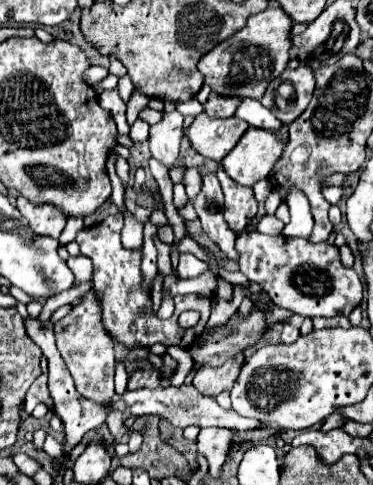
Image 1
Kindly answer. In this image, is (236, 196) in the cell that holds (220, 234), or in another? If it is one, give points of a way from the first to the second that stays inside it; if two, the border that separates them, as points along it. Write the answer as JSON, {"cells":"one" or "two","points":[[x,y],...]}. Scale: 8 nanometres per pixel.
{"cells":"two","points":[[216,172],[216,175],[219,177],[221,188],[225,197],[223,212],[225,224],[228,224],[228,227],[234,233],[237,234]]}

